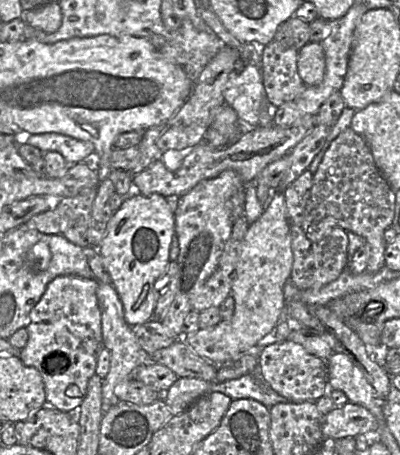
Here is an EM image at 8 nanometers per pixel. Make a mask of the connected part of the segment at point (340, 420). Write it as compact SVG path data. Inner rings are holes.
M347 402L341 407L334 407L322 416L321 431L324 439L342 439L356 437L369 432L376 432L378 421L363 406Z

